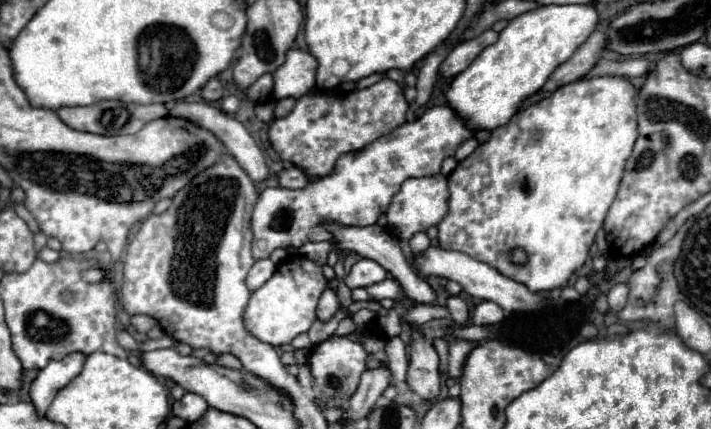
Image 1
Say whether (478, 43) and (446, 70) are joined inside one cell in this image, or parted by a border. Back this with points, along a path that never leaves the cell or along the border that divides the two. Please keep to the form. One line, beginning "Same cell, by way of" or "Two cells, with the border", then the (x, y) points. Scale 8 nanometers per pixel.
Same cell, by way of (458, 57)

